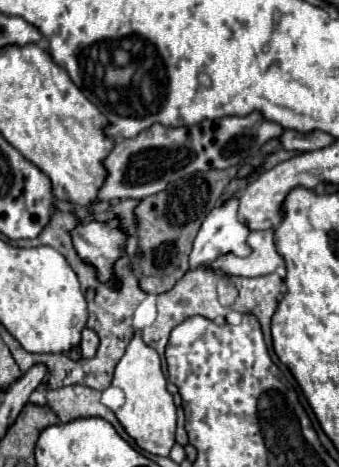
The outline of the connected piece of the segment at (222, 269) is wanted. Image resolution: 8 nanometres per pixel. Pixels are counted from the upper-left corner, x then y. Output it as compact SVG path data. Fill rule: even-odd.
M254 231L248 235L246 243L252 249L248 257L236 257L234 253L224 253L210 263L210 269L218 275L228 277L262 277L274 273L274 269L284 263L274 249L272 231Z

